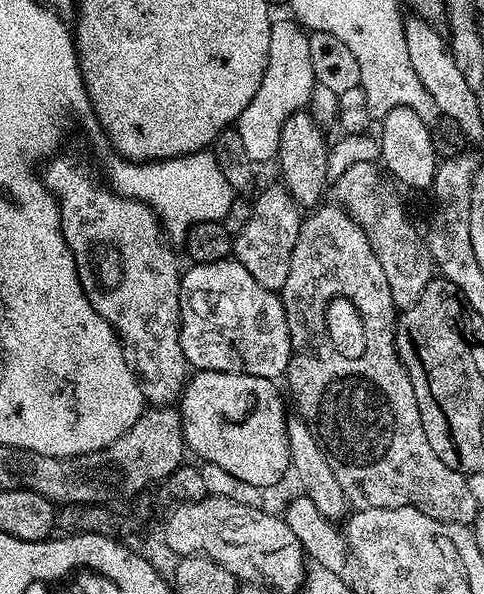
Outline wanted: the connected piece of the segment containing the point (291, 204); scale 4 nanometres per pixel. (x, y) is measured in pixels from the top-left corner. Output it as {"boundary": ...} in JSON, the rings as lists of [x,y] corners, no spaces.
{"boundary":[[[277,183],[260,191],[253,200],[245,228],[235,234],[233,256],[260,285],[280,291],[288,279],[291,255],[299,239],[303,218],[300,205],[283,184]]]}

